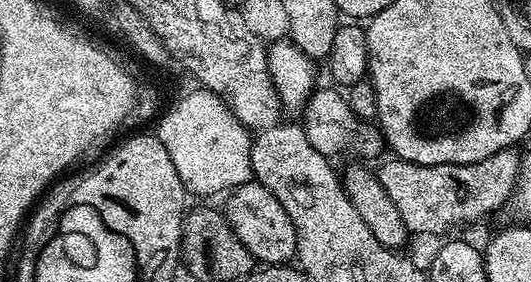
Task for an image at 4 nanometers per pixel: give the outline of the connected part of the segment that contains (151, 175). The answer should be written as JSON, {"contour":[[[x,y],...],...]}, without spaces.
{"contour":[[[137,134],[127,139],[117,151],[113,150],[104,170],[93,174],[64,201],[68,206],[73,206],[73,202],[89,202],[89,206],[93,206],[93,214],[105,214],[105,222],[109,222],[113,230],[125,230],[138,252],[153,246],[153,242],[157,242],[157,246],[164,246],[169,252],[181,241],[181,224],[187,213],[186,188],[183,180],[179,180],[179,172],[175,172],[175,164],[171,164],[171,156],[167,156],[167,148],[163,148],[160,138],[149,134]]]}

